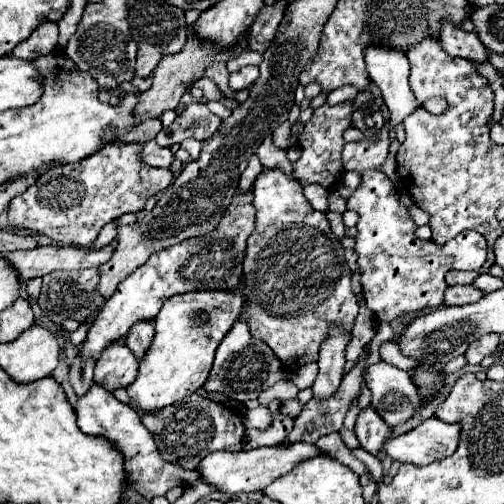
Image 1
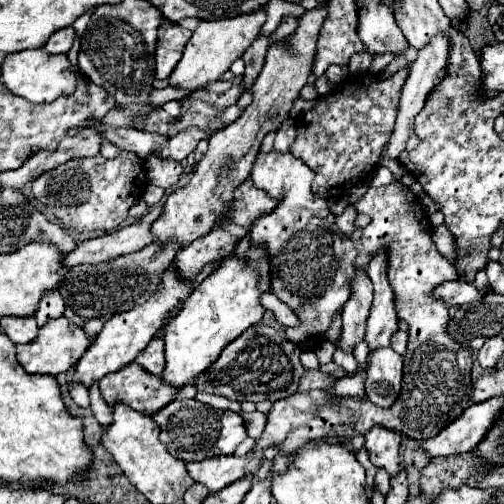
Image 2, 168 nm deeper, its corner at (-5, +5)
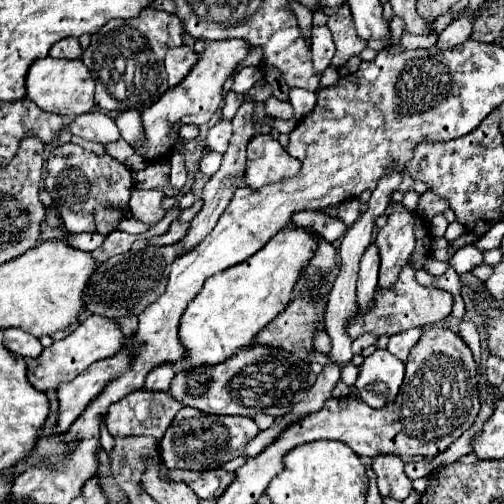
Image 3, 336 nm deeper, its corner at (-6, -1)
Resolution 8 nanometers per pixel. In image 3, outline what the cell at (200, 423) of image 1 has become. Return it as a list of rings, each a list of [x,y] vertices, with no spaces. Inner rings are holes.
[[[181,408],[161,438],[161,458],[167,468],[185,468],[185,470],[215,470],[225,462],[237,458],[247,442],[259,432],[253,418],[245,416],[213,416],[203,414],[193,408]]]

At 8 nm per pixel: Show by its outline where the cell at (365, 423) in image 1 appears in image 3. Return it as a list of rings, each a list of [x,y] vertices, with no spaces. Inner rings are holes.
[[[377,456],[371,464],[373,472],[377,474],[379,492],[383,498],[395,498],[403,502],[411,492],[413,484],[403,472],[403,462],[399,456]]]

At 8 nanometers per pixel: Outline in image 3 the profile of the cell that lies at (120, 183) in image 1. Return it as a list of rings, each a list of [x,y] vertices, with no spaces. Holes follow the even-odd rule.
[[[69,142],[57,146],[47,160],[45,188],[51,192],[53,206],[57,206],[57,212],[63,218],[63,226],[69,232],[93,232],[95,230],[93,212],[95,206],[99,204],[109,202],[119,206],[121,210],[129,210],[129,194],[131,194],[129,186],[133,186],[129,168],[111,158],[109,154],[97,156]]]

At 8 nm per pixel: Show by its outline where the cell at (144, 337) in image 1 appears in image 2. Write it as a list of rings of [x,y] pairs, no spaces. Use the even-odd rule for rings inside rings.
[[[154,336],[150,344],[136,356],[136,362],[150,374],[160,376],[164,370],[164,340]]]

